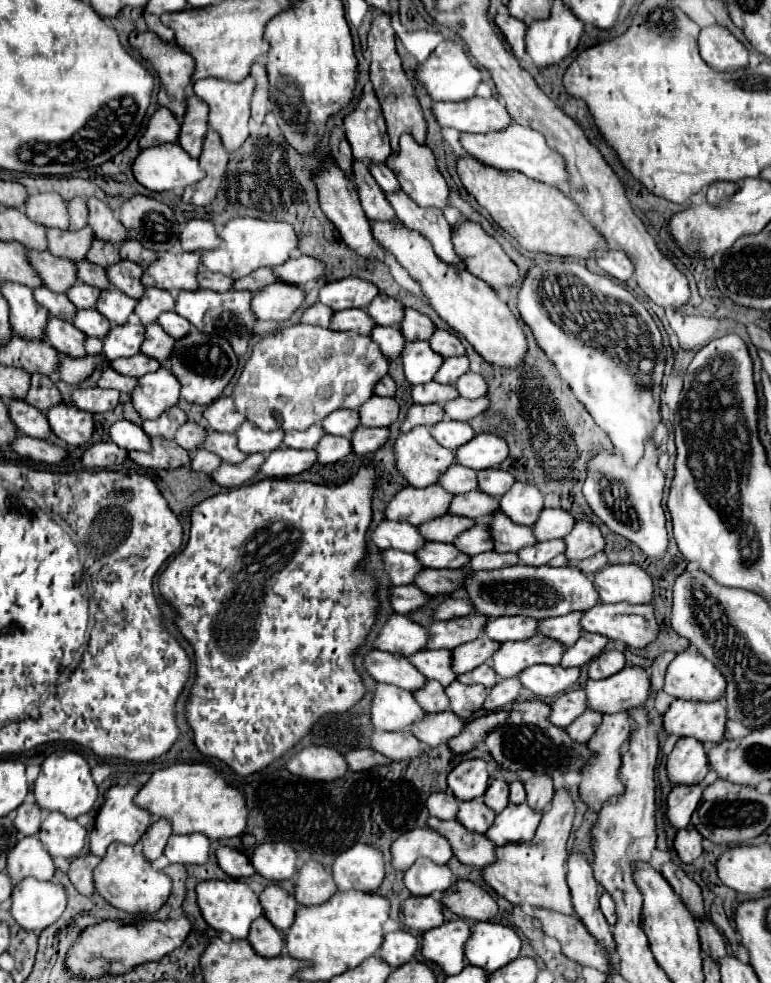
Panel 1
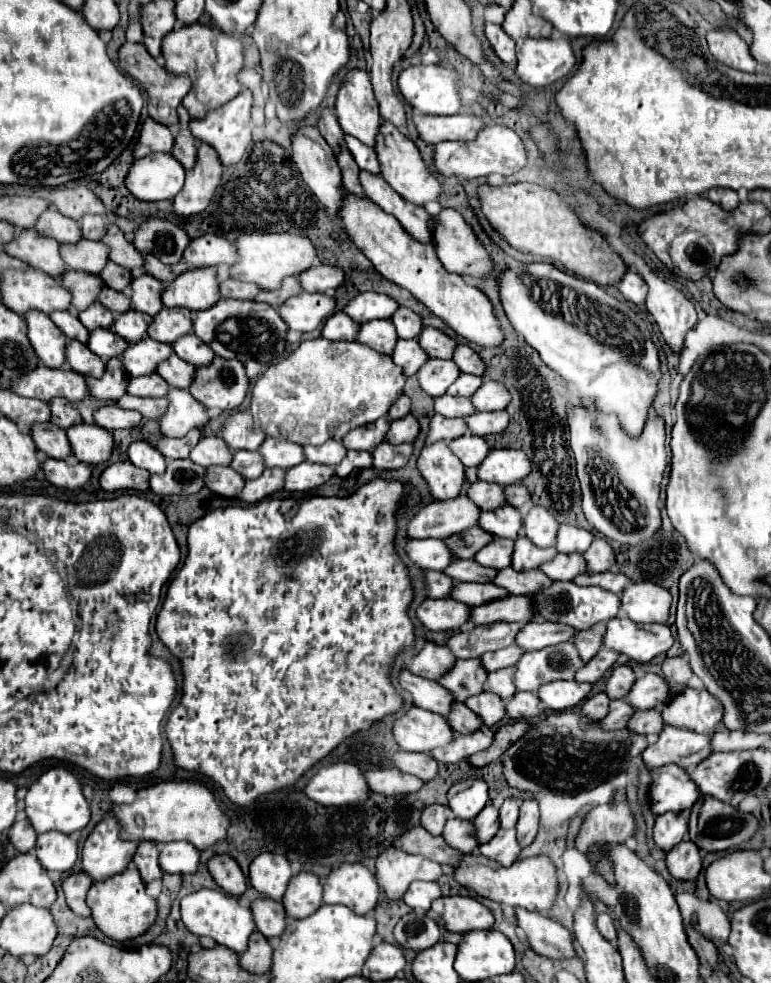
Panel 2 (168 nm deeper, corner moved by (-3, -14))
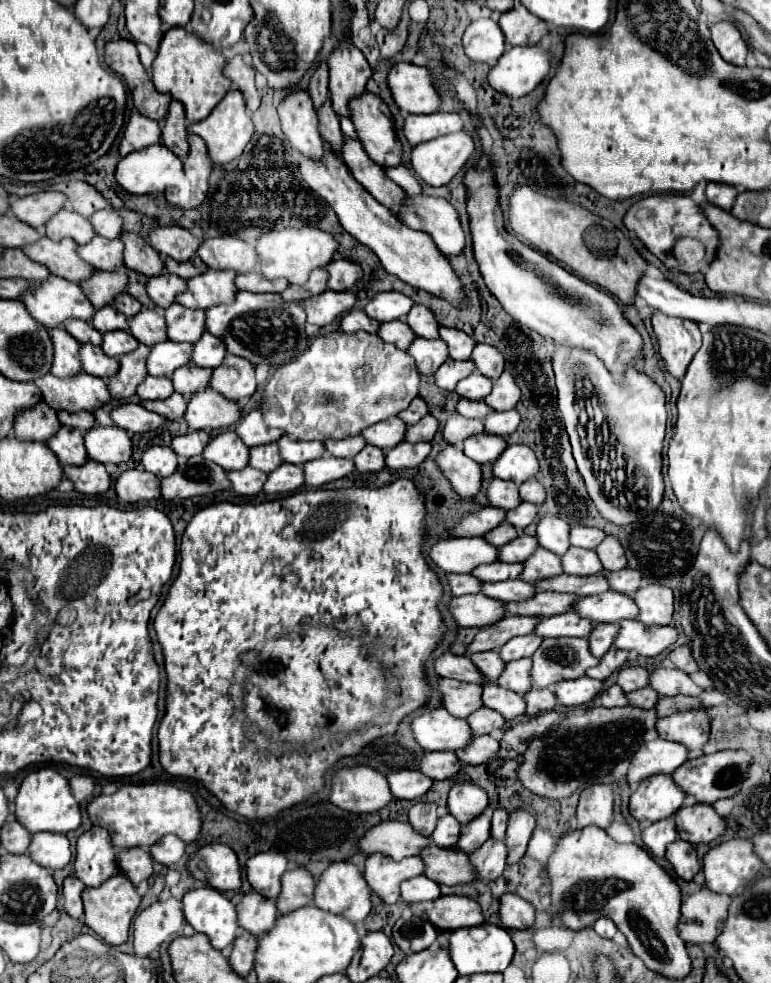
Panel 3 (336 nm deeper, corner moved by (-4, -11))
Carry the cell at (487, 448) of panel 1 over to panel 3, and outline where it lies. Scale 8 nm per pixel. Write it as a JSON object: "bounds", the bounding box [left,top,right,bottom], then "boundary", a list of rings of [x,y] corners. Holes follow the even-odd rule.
{"bounds":[491,445,539,485],"boundary":[[[509,445],[491,467],[495,477],[515,481],[517,485],[531,479],[537,469],[539,463],[535,459],[535,453],[527,445]]]}

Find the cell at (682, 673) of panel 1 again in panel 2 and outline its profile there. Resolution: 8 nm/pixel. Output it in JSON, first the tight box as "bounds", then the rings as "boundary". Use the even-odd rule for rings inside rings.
{"bounds":[662,688,722,734],"boundary":[[[688,688],[662,708],[664,724],[696,730],[698,734],[712,734],[722,714],[722,704],[706,688]]]}

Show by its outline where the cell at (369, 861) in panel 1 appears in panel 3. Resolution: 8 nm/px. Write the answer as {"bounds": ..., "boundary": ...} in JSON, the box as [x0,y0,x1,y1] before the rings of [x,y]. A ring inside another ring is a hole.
{"bounds":[315,861,371,923],"boundary":[[[349,861],[331,863],[315,887],[315,905],[323,911],[347,915],[353,923],[371,911],[371,891],[363,873]]]}

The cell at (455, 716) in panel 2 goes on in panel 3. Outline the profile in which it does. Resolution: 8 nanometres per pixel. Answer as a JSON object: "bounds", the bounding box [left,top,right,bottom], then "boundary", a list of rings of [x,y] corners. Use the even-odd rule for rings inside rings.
{"bounds":[467,707,505,735],"boundary":[[[481,707],[467,717],[467,723],[473,735],[485,735],[485,733],[497,733],[505,725],[505,719],[497,711]]]}

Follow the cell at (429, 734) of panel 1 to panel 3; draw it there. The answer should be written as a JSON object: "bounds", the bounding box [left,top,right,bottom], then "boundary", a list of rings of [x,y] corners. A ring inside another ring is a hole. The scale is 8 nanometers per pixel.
{"bounds":[455,735,499,765],"boundary":[[[481,735],[481,737],[473,737],[467,743],[467,747],[455,751],[455,755],[461,763],[479,765],[495,757],[497,751],[499,751],[499,739],[495,739],[495,735]]]}

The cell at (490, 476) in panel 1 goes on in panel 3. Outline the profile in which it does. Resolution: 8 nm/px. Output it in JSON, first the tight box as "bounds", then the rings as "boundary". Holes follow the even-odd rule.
{"bounds":[519,479,545,505],"boundary":[[[529,479],[529,481],[525,481],[525,483],[519,487],[519,495],[521,495],[523,501],[527,501],[527,503],[535,503],[535,505],[541,505],[543,499],[545,499],[543,485],[541,485],[537,479]]]}

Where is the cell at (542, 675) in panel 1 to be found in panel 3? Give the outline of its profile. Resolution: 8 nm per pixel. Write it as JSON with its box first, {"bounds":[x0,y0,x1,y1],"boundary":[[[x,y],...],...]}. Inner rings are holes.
{"bounds":[551,677,601,707],"boundary":[[[579,677],[575,681],[555,683],[551,689],[553,689],[553,693],[561,705],[579,707],[579,705],[593,701],[599,695],[601,681],[591,679],[591,677]]]}

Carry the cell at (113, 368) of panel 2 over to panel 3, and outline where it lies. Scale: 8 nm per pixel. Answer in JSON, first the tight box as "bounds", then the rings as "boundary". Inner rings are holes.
{"bounds":[107,345,149,399],"boundary":[[[139,345],[135,351],[119,359],[119,371],[107,383],[107,389],[113,399],[129,399],[131,395],[135,395],[137,385],[147,377],[145,371],[147,351],[149,351],[147,345]]]}

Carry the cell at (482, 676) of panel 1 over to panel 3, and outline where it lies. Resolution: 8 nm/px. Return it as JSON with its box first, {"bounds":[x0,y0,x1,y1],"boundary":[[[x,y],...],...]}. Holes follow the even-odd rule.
{"bounds":[497,659,531,693],"boundary":[[[531,659],[511,661],[505,665],[505,671],[497,679],[497,685],[515,693],[527,693],[531,689],[529,671],[531,671]]]}

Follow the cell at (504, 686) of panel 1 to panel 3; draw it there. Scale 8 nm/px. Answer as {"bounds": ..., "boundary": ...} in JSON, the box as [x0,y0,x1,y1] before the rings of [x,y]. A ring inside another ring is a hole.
{"bounds":[523,689,557,717],"boundary":[[[531,689],[523,695],[525,703],[527,703],[527,715],[529,717],[535,717],[543,711],[551,711],[555,705],[557,705],[557,699],[553,695],[551,689]]]}

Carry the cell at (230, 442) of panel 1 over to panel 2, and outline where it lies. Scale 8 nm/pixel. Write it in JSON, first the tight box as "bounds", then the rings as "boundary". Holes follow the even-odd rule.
{"bounds":[230,450,266,478],"boundary":[[[248,450],[234,452],[234,460],[230,466],[244,478],[258,478],[258,474],[262,474],[262,470],[266,468],[266,464],[262,462],[262,456]]]}

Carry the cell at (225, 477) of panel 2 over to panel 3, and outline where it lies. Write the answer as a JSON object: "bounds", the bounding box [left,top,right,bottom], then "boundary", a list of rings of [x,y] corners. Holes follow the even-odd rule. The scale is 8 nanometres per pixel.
{"bounds":[227,467,267,495],"boundary":[[[245,467],[239,471],[227,471],[227,479],[231,481],[231,489],[239,495],[257,495],[259,487],[263,487],[263,479],[267,475],[263,471],[255,471],[253,467]]]}

